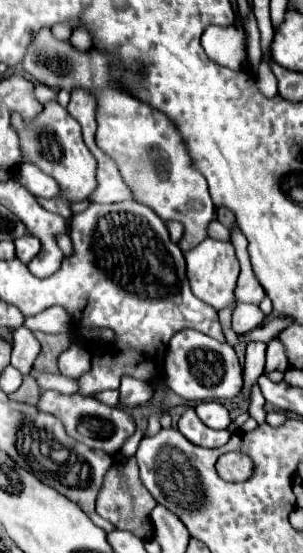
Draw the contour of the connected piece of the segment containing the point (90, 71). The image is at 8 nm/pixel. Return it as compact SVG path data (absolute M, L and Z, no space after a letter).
M41 29L23 59L23 69L33 75L37 81L47 83L55 89L73 89L85 87L97 97L97 145L115 157L121 175L127 187L133 191L135 199L143 205L149 205L163 221L181 221L185 223L185 233L178 246L181 251L189 251L193 245L199 245L207 237L207 225L213 219L213 201L207 189L207 181L199 171L191 169L191 161L183 147L179 133L173 123L159 111L137 101L129 93L123 93L117 83L109 77L111 57L101 51L79 53L71 47L69 41L57 41L51 37L49 29Z

